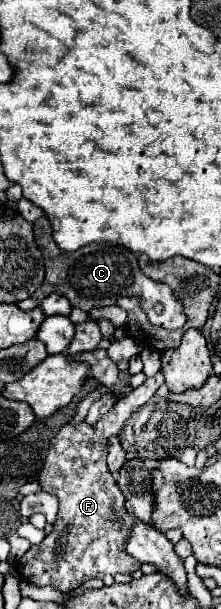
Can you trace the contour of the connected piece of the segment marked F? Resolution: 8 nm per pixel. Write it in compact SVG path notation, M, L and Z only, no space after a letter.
M162 372L146 378L142 386L126 394L122 400L98 420L96 426L66 424L54 440L50 440L44 468L38 474L38 482L44 492L54 494L60 502L54 532L44 538L42 544L32 546L20 560L18 572L26 582L36 586L54 586L60 592L70 592L82 586L90 578L104 578L106 574L132 574L140 570L140 562L124 552L124 540L132 524L132 516L126 510L126 500L116 484L116 478L106 466L106 440L118 436L126 420L146 404L154 392L164 384Z

